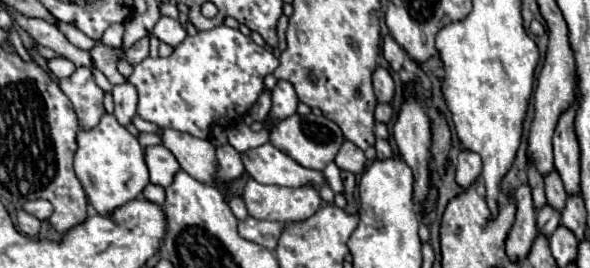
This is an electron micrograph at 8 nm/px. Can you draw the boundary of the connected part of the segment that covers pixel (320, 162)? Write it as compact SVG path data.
M293 114L293 116L285 118L283 122L279 122L271 132L271 144L275 148L279 148L281 152L285 152L293 160L297 160L301 166L313 168L313 170L323 170L329 162L333 162L333 158L339 152L343 142L345 142L345 138L343 138L343 132L339 130L339 126L335 126L335 122L331 122L329 118L317 118L315 114L309 114L303 118L299 114Z

